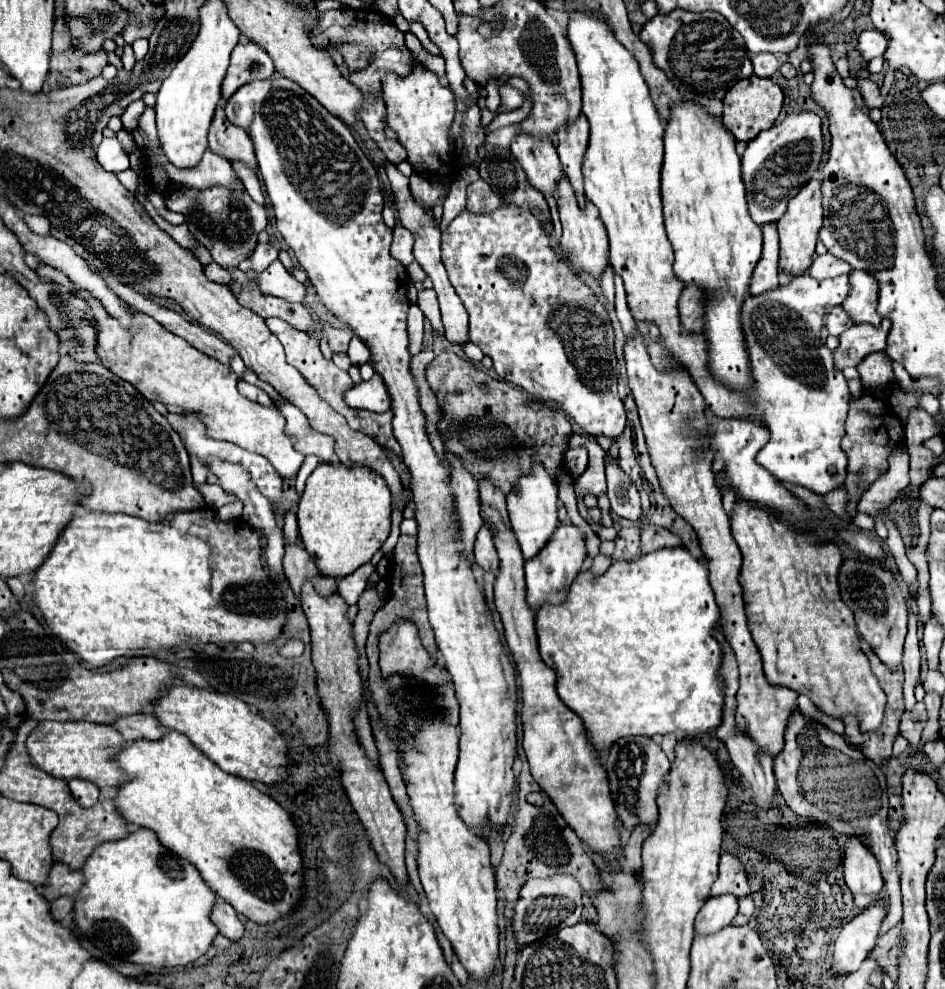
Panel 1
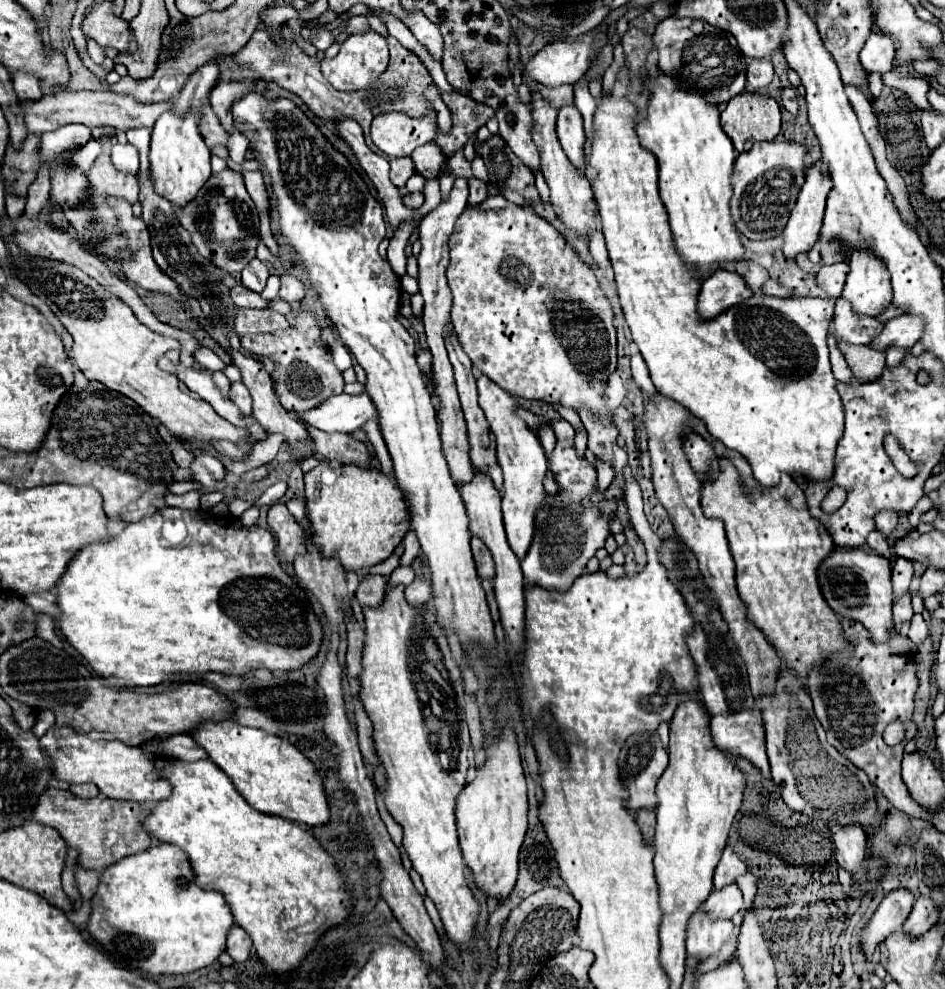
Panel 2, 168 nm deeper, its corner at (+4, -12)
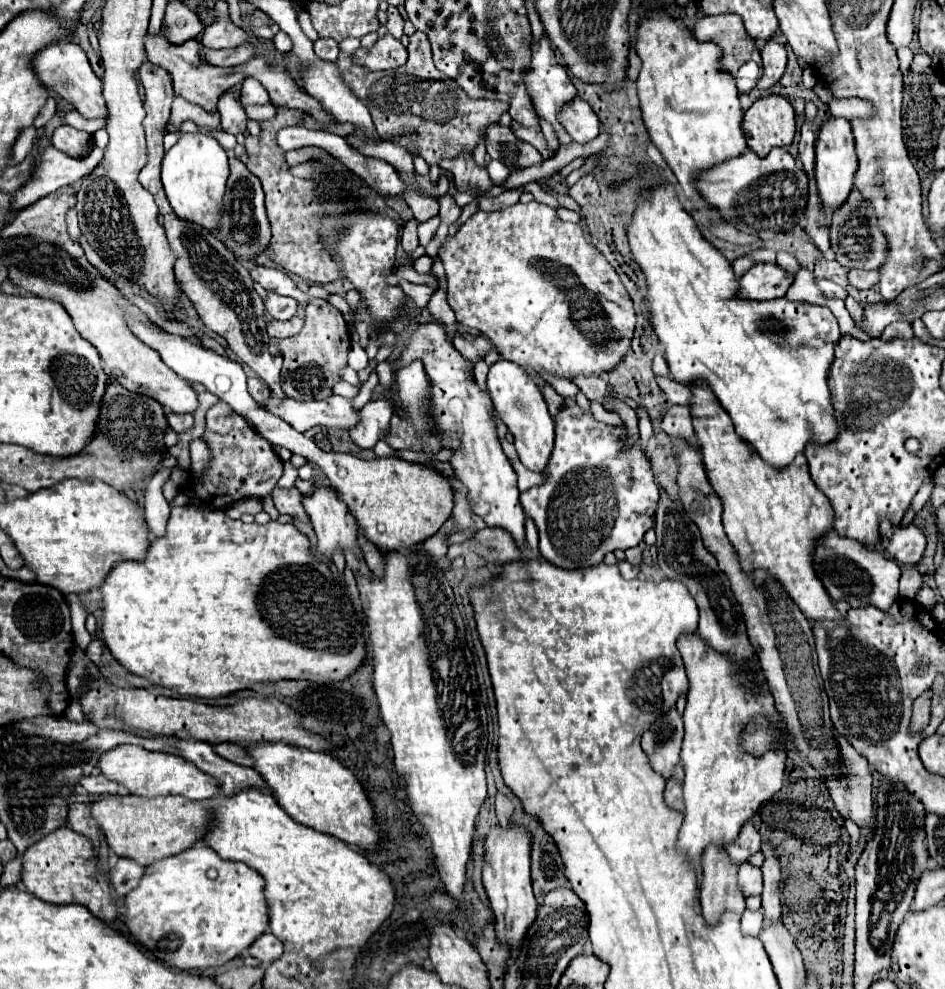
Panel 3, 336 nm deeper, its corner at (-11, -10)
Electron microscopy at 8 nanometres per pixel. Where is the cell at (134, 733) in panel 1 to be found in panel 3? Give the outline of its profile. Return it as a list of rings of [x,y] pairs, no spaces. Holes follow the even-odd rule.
[[[220,743],[220,745],[214,745],[214,751],[216,751],[218,755],[222,755],[224,759],[232,761],[232,763],[238,763],[238,765],[244,765],[244,767],[254,767],[252,757],[250,757],[240,745]]]

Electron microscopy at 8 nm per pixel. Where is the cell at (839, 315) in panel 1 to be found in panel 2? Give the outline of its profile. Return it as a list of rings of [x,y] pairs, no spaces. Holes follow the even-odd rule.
[[[843,297],[837,301],[833,325],[835,325],[835,333],[833,333],[835,341],[845,341],[853,345],[867,345],[867,341],[873,335],[877,335],[877,329],[881,329],[881,323],[877,319],[857,317],[849,309],[849,301],[845,301]]]

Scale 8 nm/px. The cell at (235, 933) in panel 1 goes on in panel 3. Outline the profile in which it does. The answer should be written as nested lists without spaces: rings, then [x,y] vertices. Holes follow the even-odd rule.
[[[264,933],[254,941],[254,945],[248,951],[262,963],[272,963],[282,955],[282,943],[272,933]]]

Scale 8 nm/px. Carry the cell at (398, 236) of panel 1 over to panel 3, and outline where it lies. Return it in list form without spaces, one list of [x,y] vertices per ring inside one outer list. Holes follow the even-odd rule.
[[[412,219],[404,225],[404,231],[402,231],[402,239],[400,239],[400,245],[404,247],[404,251],[414,251],[418,247],[418,235],[416,235],[416,227],[418,227],[418,221]]]

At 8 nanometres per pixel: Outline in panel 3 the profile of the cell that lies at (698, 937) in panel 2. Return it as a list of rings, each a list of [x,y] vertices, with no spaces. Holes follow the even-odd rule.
[[[710,843],[702,853],[700,867],[700,903],[706,923],[714,925],[726,909],[742,913],[746,899],[738,889],[738,865],[730,859],[730,855],[726,851],[720,851],[718,845]]]

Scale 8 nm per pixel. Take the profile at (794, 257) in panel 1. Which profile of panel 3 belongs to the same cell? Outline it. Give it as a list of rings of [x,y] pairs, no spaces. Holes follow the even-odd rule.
[[[830,117],[822,123],[816,139],[816,183],[826,215],[832,215],[852,189],[854,173],[858,171],[858,157],[854,153],[854,135],[850,121],[844,117]]]

